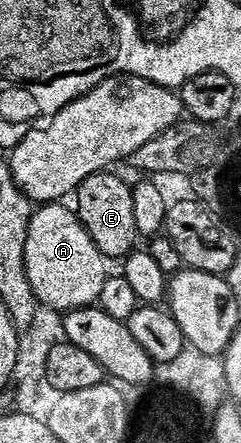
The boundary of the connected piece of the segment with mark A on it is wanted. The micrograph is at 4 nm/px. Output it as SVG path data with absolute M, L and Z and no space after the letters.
M49 203L39 207L31 215L25 241L25 268L33 294L39 305L61 314L97 305L110 277L107 258L98 250L77 213L65 206Z

